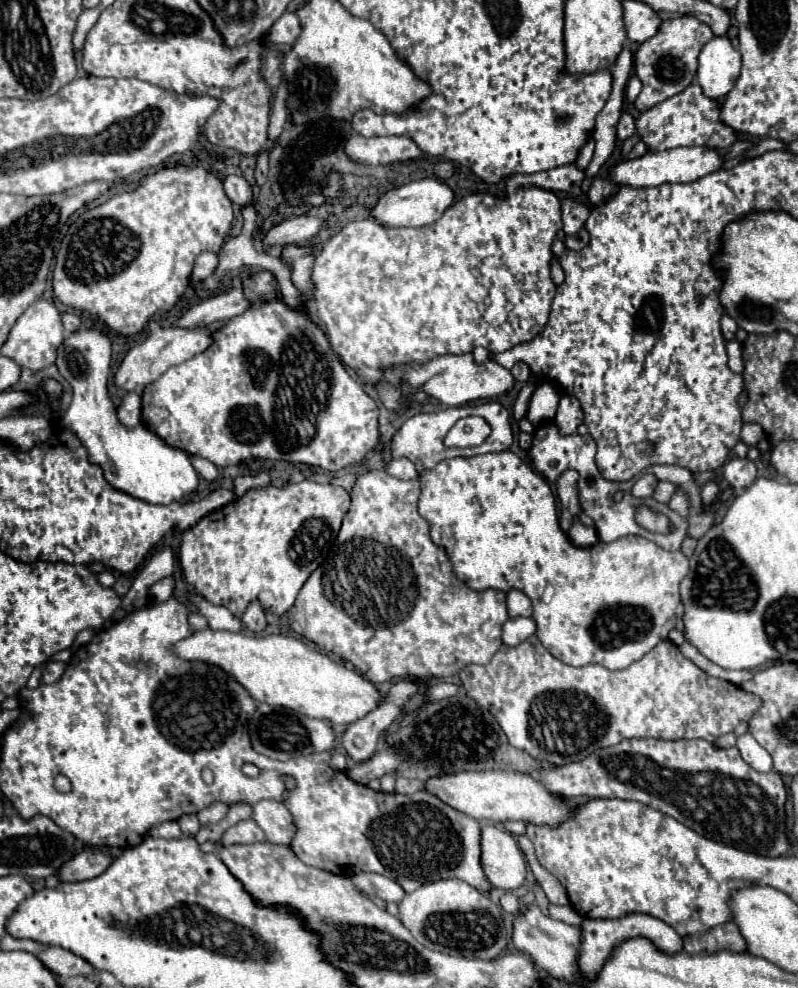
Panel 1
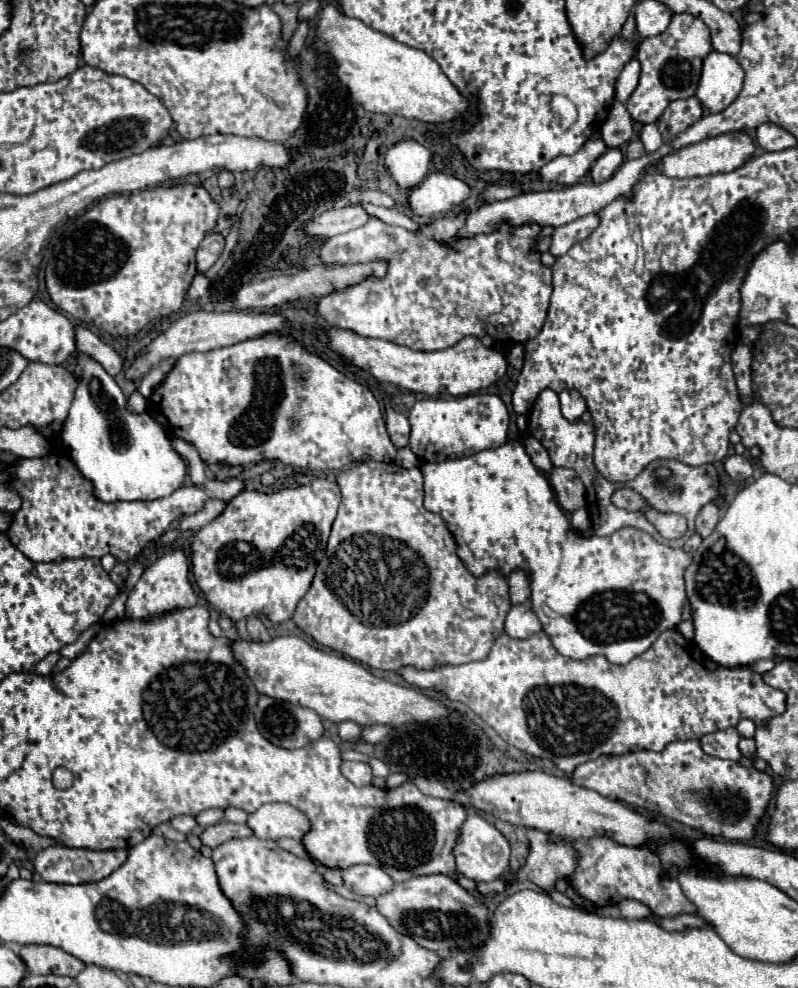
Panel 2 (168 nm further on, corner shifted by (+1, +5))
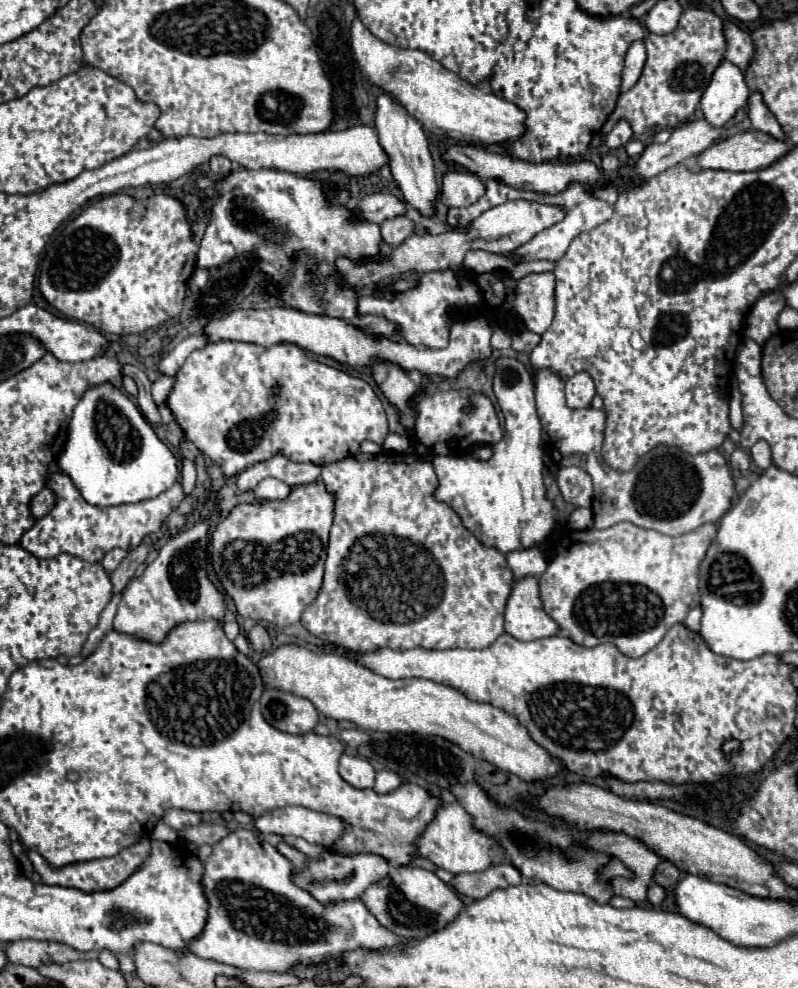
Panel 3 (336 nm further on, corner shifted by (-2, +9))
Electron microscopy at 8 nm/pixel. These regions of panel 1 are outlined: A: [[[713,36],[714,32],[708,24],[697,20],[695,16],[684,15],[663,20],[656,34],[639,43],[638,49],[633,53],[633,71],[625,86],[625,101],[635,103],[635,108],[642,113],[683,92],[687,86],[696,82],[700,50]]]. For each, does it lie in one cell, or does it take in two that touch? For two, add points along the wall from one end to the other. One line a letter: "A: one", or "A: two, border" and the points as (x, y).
A: two, border (632, 74), (641, 82), (641, 89), (634, 100), (635, 102)

